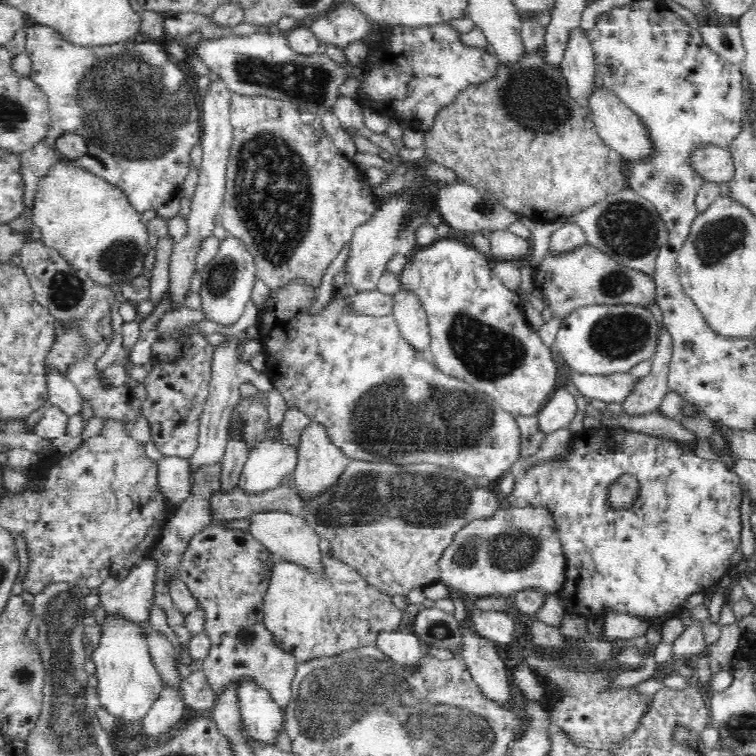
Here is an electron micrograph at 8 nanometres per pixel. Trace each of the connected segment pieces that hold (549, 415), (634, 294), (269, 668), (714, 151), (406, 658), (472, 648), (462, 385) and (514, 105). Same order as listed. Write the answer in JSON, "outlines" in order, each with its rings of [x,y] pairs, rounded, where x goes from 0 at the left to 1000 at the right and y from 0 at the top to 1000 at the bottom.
{"outlines":[[[[737,515],[712,545],[713,565],[721,574],[751,566],[765,548],[762,526],[750,515]]],[[[780,323],[741,339],[722,336],[705,361],[705,376],[728,399],[731,419],[742,423],[757,409],[780,403],[862,407],[868,402],[866,373],[857,361],[828,354]]],[[[283,690],[250,714],[234,757],[270,807],[270,828],[279,844],[279,860],[267,882],[280,910],[288,914],[308,899],[332,902],[354,914],[376,939],[386,921],[385,901],[394,877],[362,853],[360,840],[348,828],[348,794],[365,742],[361,730],[329,702]]],[[[929,189],[913,197],[913,224],[926,239],[937,243],[954,243],[968,238],[971,216],[963,198],[955,192]]],[[[508,836],[497,839],[497,854],[500,862],[511,866],[512,872],[521,877],[548,878],[561,868],[563,854],[556,849],[549,839],[534,839],[534,836]]],[[[616,821],[608,827],[608,833],[612,836],[612,857],[606,866],[615,874],[624,901],[646,927],[664,938],[675,938],[675,889],[659,868],[653,852],[632,843]]],[[[392,366],[369,380],[365,384],[357,382],[357,389],[354,389],[349,405],[341,407],[339,446],[347,450],[347,458],[349,458],[348,467],[352,472],[353,495],[357,497],[356,501],[361,511],[370,516],[376,532],[378,532],[380,542],[390,540],[390,542],[396,542],[396,545],[405,550],[411,560],[427,563],[437,587],[448,593],[448,597],[458,602],[460,608],[512,610],[525,615],[563,610],[579,616],[606,620],[626,631],[642,630],[648,636],[656,635],[661,630],[667,631],[673,624],[675,618],[688,604],[689,573],[683,558],[683,552],[664,542],[663,537],[657,537],[643,522],[630,519],[620,508],[582,492],[567,468],[550,466],[529,444],[525,426],[520,417],[495,418],[471,411],[467,402],[464,402],[467,397],[466,386],[460,384],[439,386],[437,397],[426,405],[426,410],[423,413],[421,410],[413,413],[413,405],[418,399],[418,389],[422,386],[413,374],[402,374],[397,366]]],[[[718,58],[713,61],[706,73],[696,71],[685,85],[677,85],[677,87],[661,86],[659,93],[656,93],[656,101],[643,106],[643,108],[638,108],[638,111],[627,111],[616,116],[598,138],[585,143],[585,147],[579,148],[573,169],[561,175],[561,196],[562,212],[601,226],[608,241],[636,246],[636,249],[653,254],[653,258],[659,259],[659,263],[677,280],[688,282],[690,286],[706,292],[725,294],[751,288],[766,282],[771,275],[788,270],[788,267],[798,267],[806,258],[815,257],[817,251],[825,250],[828,233],[821,228],[823,212],[820,212],[820,206],[812,202],[808,196],[804,196],[790,177],[778,140],[765,135],[765,132],[751,130],[750,114],[742,94],[728,90],[716,79],[717,62]]]]}

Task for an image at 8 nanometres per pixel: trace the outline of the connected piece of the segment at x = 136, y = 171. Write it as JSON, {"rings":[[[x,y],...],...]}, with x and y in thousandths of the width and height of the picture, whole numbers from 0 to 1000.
{"rings":[[[37,32],[34,36],[32,62],[37,77],[42,79],[42,91],[38,97],[38,103],[42,104],[63,128],[67,159],[65,164],[63,177],[60,188],[69,198],[75,200],[74,190],[77,185],[82,185],[82,180],[108,180],[108,190],[114,190],[114,204],[98,212],[83,210],[85,214],[91,214],[118,228],[126,233],[139,237],[146,245],[155,247],[161,253],[161,258],[169,263],[173,275],[185,284],[193,278],[209,276],[241,249],[243,238],[250,229],[253,217],[253,197],[261,190],[267,180],[266,169],[266,148],[262,147],[262,127],[257,126],[257,116],[246,108],[246,99],[228,82],[222,70],[213,62],[212,58],[192,53],[188,57],[181,57],[177,53],[169,56],[149,58],[146,61],[132,62],[110,62],[99,60],[97,56],[85,53],[78,42],[70,37]]]}

